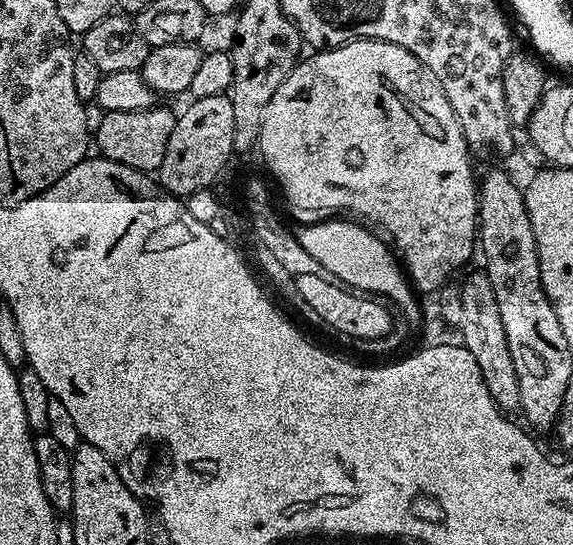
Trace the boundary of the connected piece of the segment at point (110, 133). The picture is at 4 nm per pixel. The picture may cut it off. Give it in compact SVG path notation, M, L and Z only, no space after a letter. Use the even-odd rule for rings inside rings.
M155 107L144 111L103 112L101 116L98 129L96 125L92 133L93 144L98 144L97 152L101 156L149 174L153 174L160 163L164 163L164 151L168 151L168 139L172 139L174 130L175 110Z

